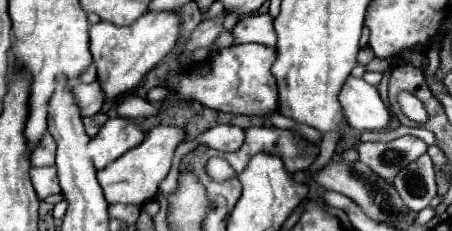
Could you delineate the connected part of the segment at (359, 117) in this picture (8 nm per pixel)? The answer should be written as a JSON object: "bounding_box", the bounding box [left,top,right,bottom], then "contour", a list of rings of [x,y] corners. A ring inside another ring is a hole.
{"bounding_box":[340,75,392,131],"contour":[[[352,75],[340,91],[340,105],[348,125],[358,131],[384,131],[392,121],[392,113],[380,99],[378,89]]]}

